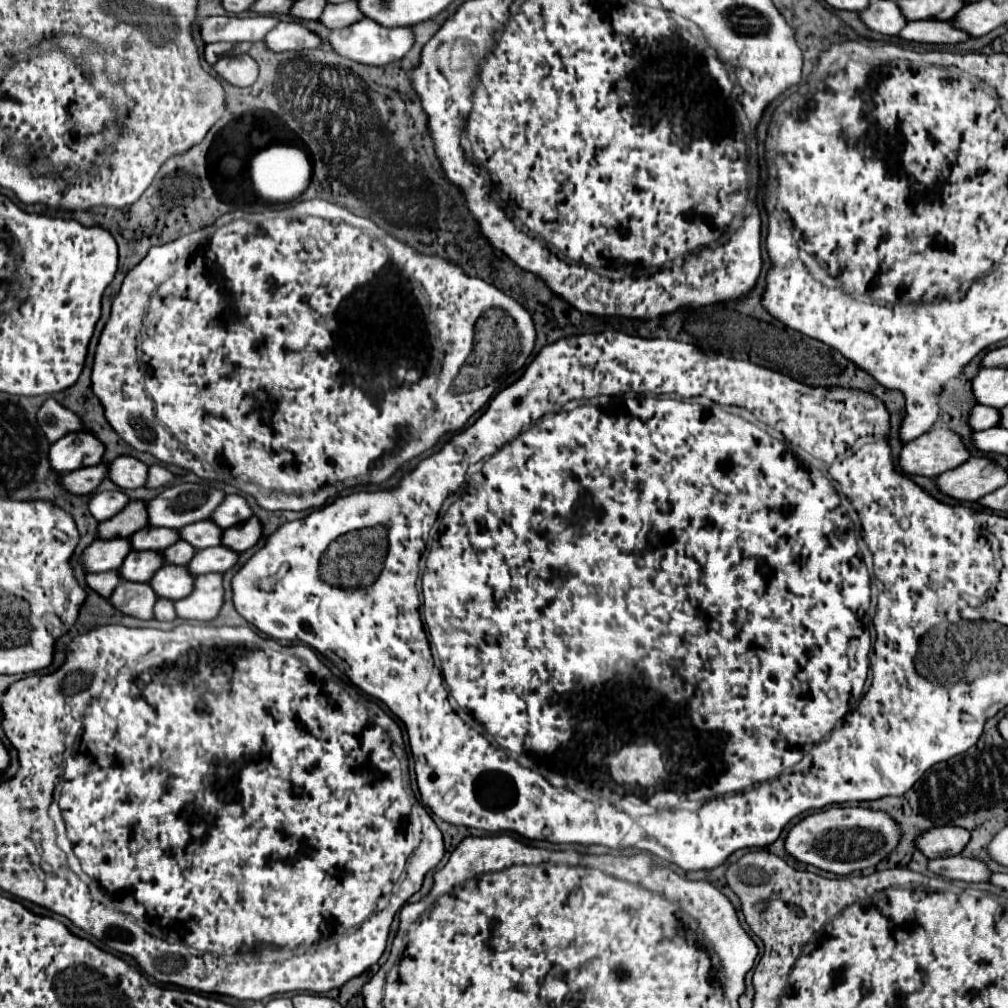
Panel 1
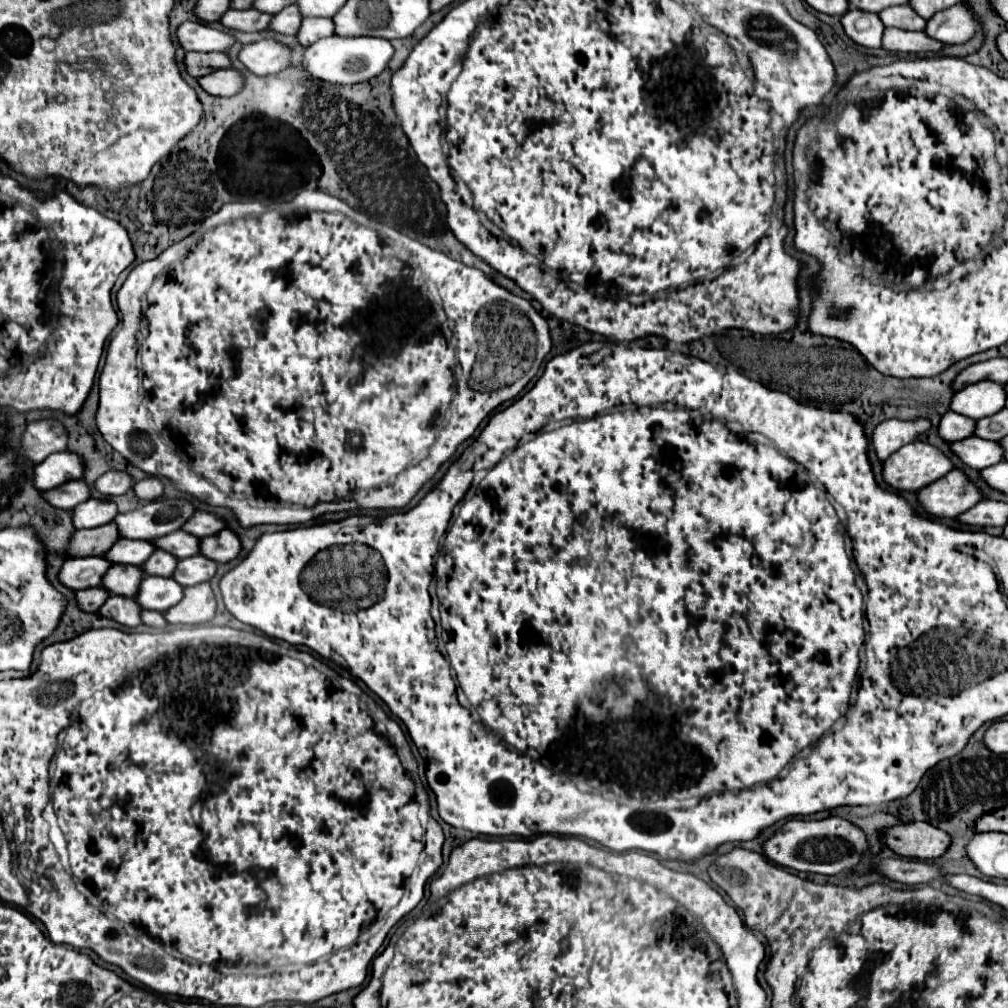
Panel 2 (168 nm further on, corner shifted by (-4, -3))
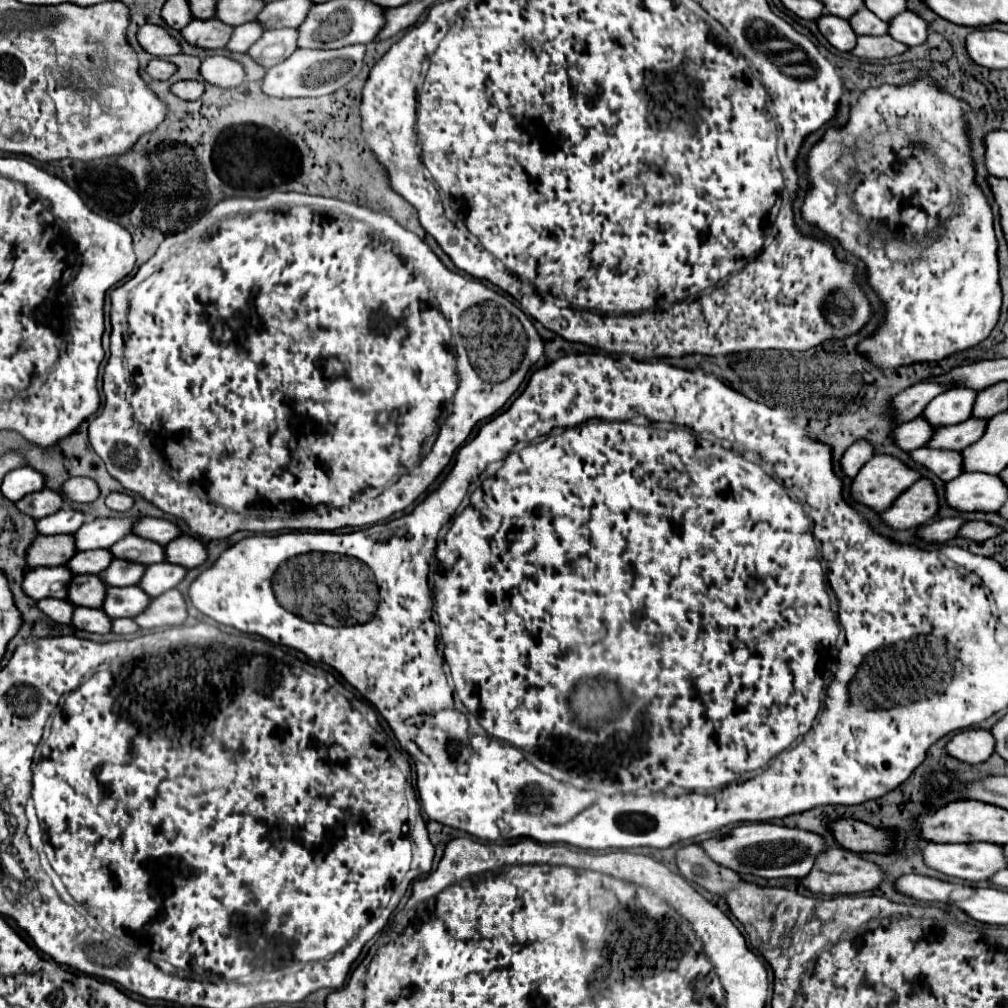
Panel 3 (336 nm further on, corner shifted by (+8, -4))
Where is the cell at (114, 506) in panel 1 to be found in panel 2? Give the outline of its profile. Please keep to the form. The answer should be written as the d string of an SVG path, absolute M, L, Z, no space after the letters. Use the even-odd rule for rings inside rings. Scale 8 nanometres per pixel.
M89 498L73 510L73 522L77 528L93 528L111 522L119 514L117 504L113 500Z

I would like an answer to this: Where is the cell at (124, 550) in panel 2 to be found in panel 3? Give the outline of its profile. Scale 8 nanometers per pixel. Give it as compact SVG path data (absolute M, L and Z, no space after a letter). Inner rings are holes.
M93 549L93 551L79 551L71 557L71 561L67 563L69 571L73 575L99 575L103 569L107 569L109 561L113 557L109 557L107 549Z

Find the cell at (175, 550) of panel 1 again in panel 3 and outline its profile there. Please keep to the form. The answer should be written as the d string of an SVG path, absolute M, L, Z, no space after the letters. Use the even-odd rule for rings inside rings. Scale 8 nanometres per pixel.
M113 559L109 563L109 567L99 573L101 581L105 585L115 585L115 587L127 587L127 585L133 585L137 583L137 579L141 579L141 573L145 571L143 565L137 565L137 563L129 563L129 561L117 561Z

